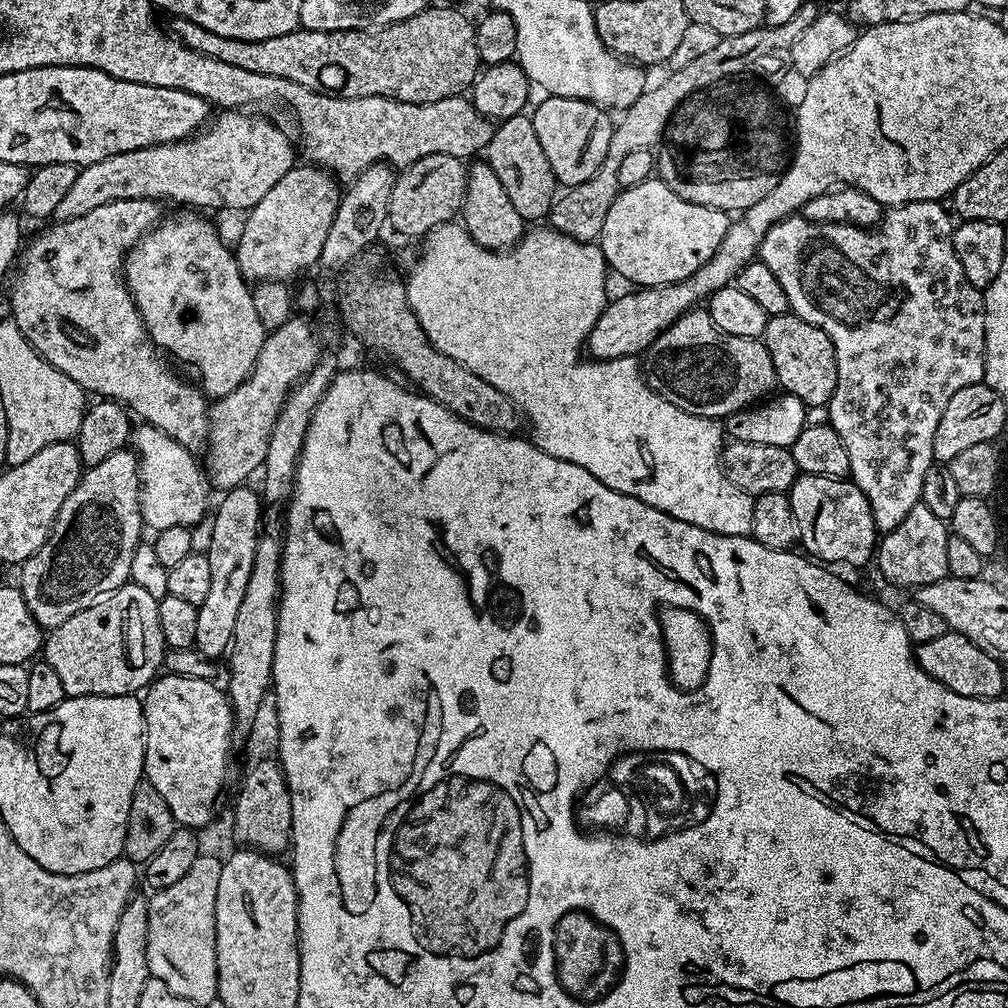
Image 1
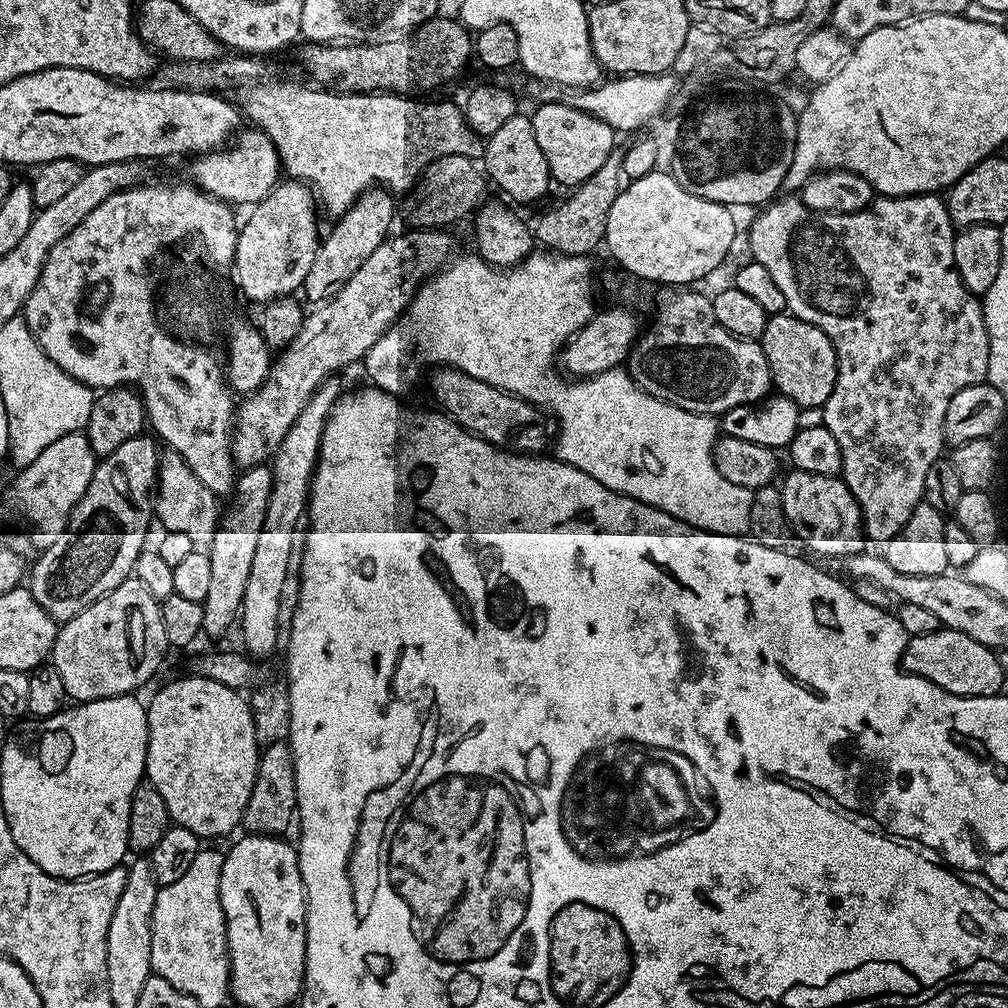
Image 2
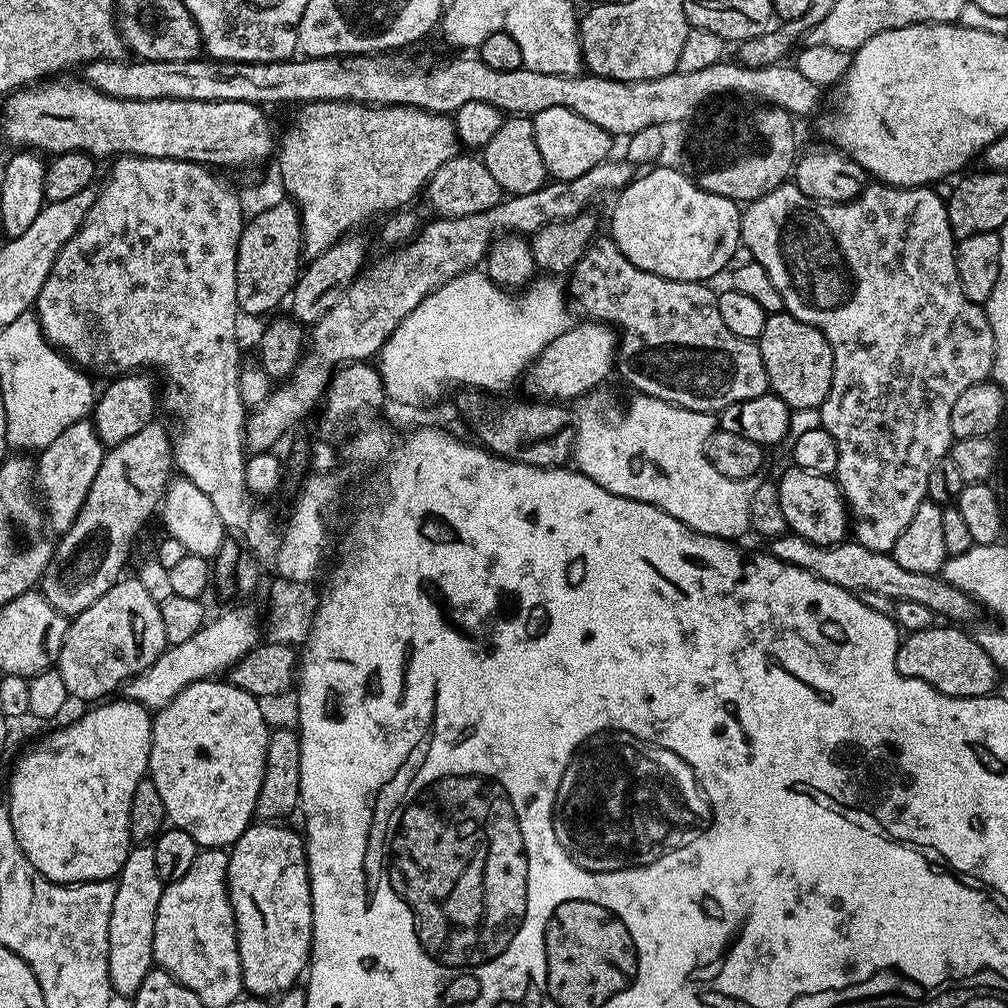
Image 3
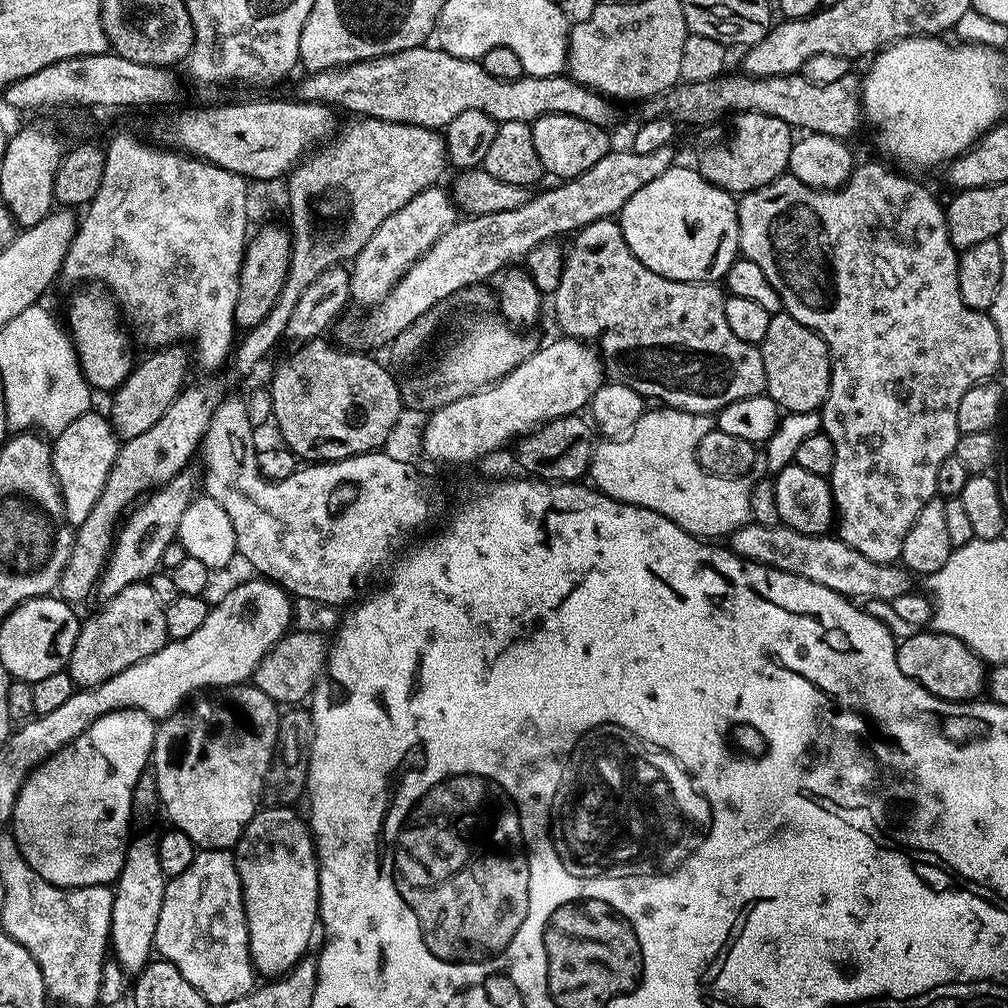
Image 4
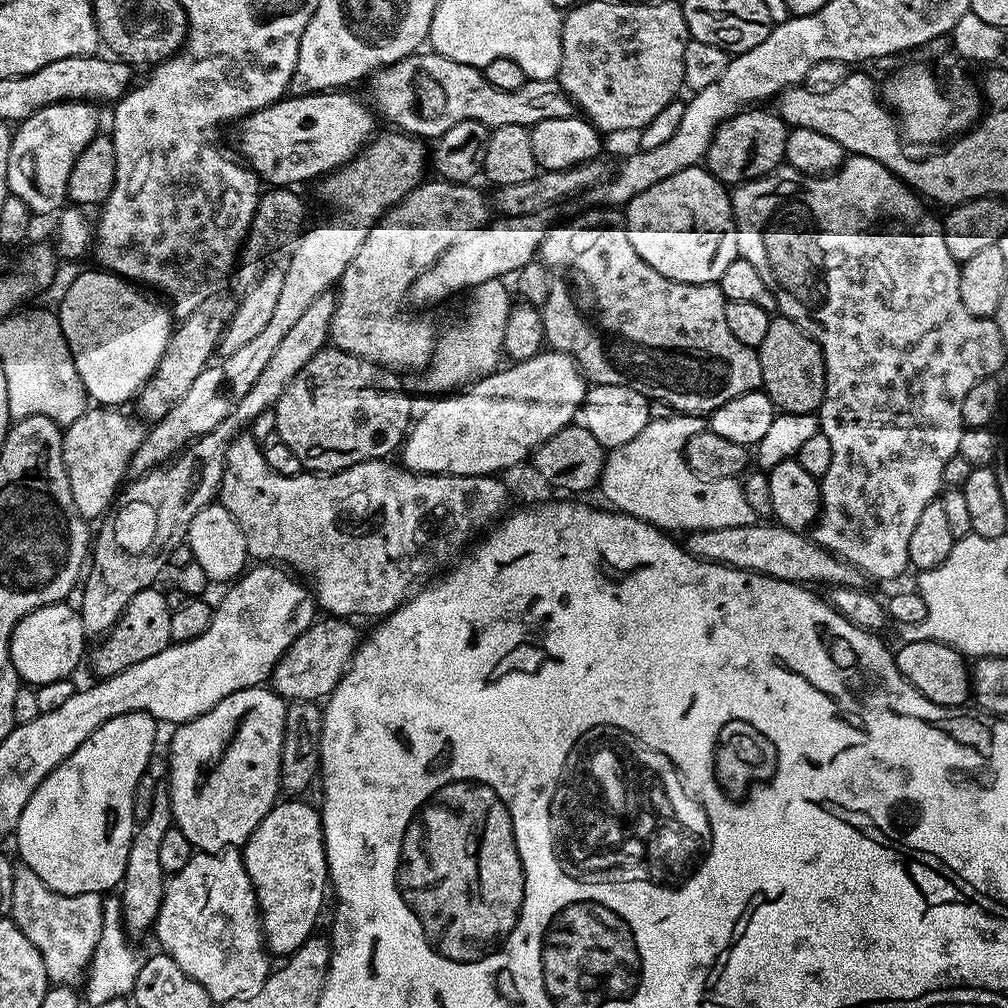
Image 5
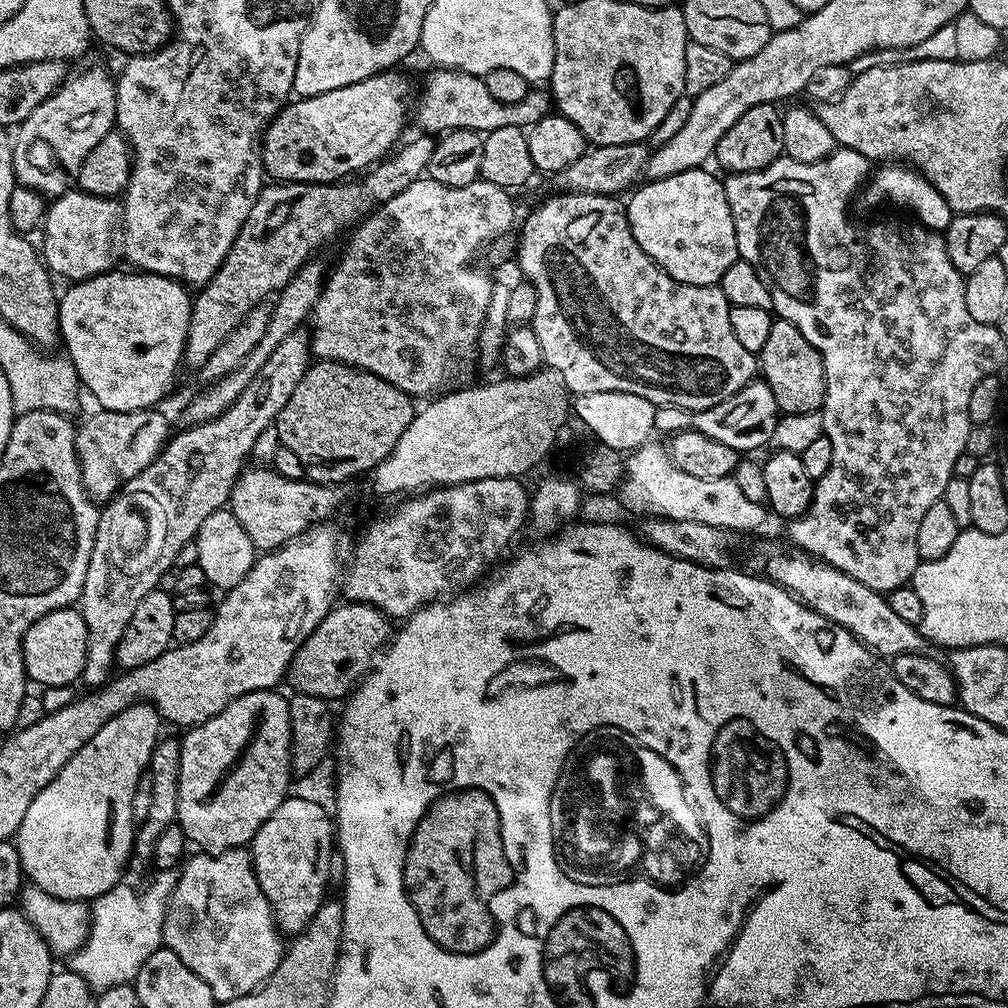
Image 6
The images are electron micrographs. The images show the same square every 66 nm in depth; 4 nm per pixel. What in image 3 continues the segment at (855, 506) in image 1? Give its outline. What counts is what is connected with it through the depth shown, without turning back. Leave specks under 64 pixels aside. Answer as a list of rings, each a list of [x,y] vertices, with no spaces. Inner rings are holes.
[[[795,466],[778,477],[778,498],[782,498],[782,514],[795,535],[821,546],[842,544],[850,532],[850,513],[839,484],[830,476],[810,474]]]

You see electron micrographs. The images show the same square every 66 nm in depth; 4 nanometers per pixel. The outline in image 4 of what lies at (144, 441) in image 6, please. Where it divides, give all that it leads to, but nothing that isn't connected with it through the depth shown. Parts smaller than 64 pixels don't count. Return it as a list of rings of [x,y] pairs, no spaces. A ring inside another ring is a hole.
[[[89,410],[82,414],[82,418],[74,418],[74,422],[66,426],[66,430],[54,437],[52,465],[69,524],[79,526],[86,522],[90,510],[94,510],[94,504],[102,494],[102,486],[106,486],[106,478],[114,466],[114,458],[120,446],[121,441],[113,430],[109,417],[99,416],[96,410]]]

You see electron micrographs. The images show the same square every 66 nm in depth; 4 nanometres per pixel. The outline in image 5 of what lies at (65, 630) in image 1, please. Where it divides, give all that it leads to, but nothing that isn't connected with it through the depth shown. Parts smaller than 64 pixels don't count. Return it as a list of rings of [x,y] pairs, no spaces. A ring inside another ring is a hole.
[[[159,587],[144,588],[138,594],[134,594],[134,598],[129,602],[128,609],[120,616],[120,620],[110,629],[109,632],[99,641],[100,644],[96,649],[91,649],[90,660],[92,656],[92,668],[97,673],[97,677],[113,676],[122,670],[126,670],[126,666],[134,666],[134,662],[142,662],[142,658],[154,658],[154,654],[158,654],[163,648],[167,648],[173,643],[170,638],[170,614],[172,609],[168,606],[168,597],[163,591],[159,592]]]

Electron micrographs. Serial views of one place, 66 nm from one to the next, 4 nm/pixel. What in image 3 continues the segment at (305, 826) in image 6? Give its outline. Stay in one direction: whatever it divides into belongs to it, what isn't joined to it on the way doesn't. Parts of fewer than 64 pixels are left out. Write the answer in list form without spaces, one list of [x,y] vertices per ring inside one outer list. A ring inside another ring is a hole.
[[[253,822],[248,825],[235,844],[228,852],[228,897],[234,910],[236,919],[236,933],[238,934],[238,954],[242,962],[242,982],[244,992],[252,998],[276,998],[281,992],[288,992],[301,983],[302,977],[308,971],[312,955],[312,895],[310,894],[310,878],[308,877],[308,851],[304,849],[304,838],[299,831],[284,828],[280,822]]]

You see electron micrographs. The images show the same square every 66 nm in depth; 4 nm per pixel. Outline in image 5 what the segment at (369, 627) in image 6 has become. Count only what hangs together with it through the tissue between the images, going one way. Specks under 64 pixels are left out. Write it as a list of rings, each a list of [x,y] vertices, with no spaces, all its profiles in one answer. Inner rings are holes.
[[[320,618],[306,629],[282,654],[280,661],[274,666],[270,677],[270,687],[273,692],[279,694],[286,702],[293,700],[315,700],[323,701],[329,694],[336,689],[340,679],[348,671],[348,663],[351,662],[358,645],[361,643],[362,636],[356,633],[356,628],[351,619],[348,618]]]

